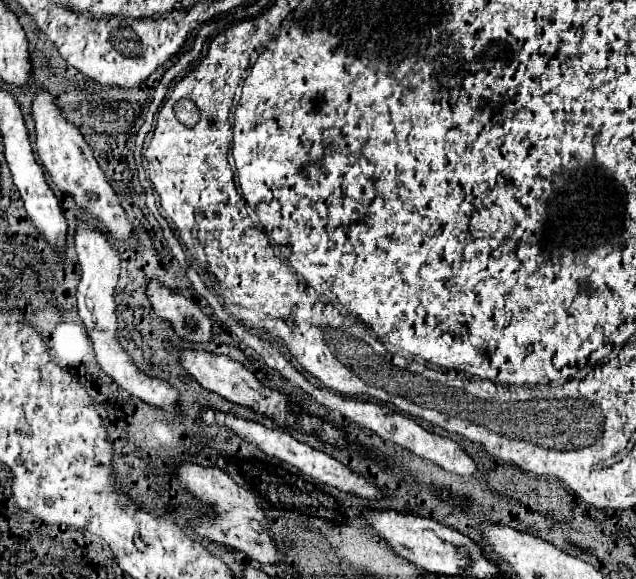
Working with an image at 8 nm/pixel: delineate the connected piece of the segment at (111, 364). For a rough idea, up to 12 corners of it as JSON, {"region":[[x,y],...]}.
{"region":[[77,224],[79,316],[99,366],[143,402],[175,412],[179,394],[133,366],[117,342],[119,254]]}

